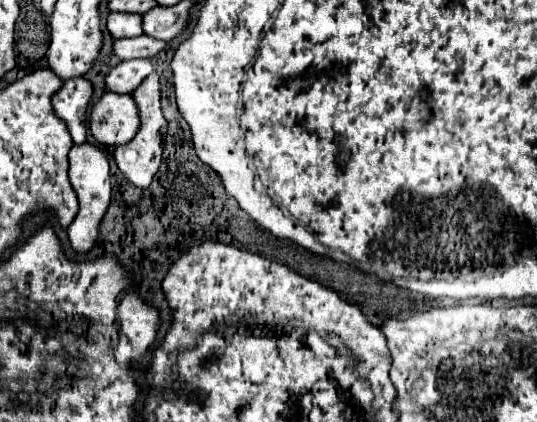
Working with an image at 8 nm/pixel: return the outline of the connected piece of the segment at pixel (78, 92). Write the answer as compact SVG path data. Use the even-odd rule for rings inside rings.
M86 78L64 80L62 88L54 92L54 114L66 124L72 142L82 144L86 140L86 108L92 98L92 84Z

